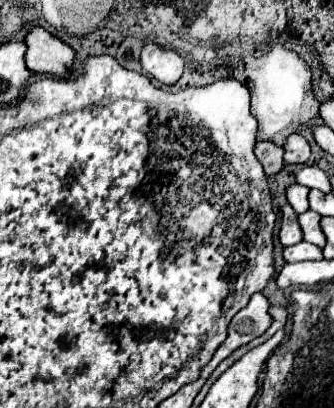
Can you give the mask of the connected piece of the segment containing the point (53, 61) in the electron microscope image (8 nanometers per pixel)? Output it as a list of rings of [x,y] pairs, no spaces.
[[[35,27],[25,37],[27,43],[27,67],[33,73],[49,73],[61,79],[69,79],[75,61],[75,49],[51,35],[43,27]]]

